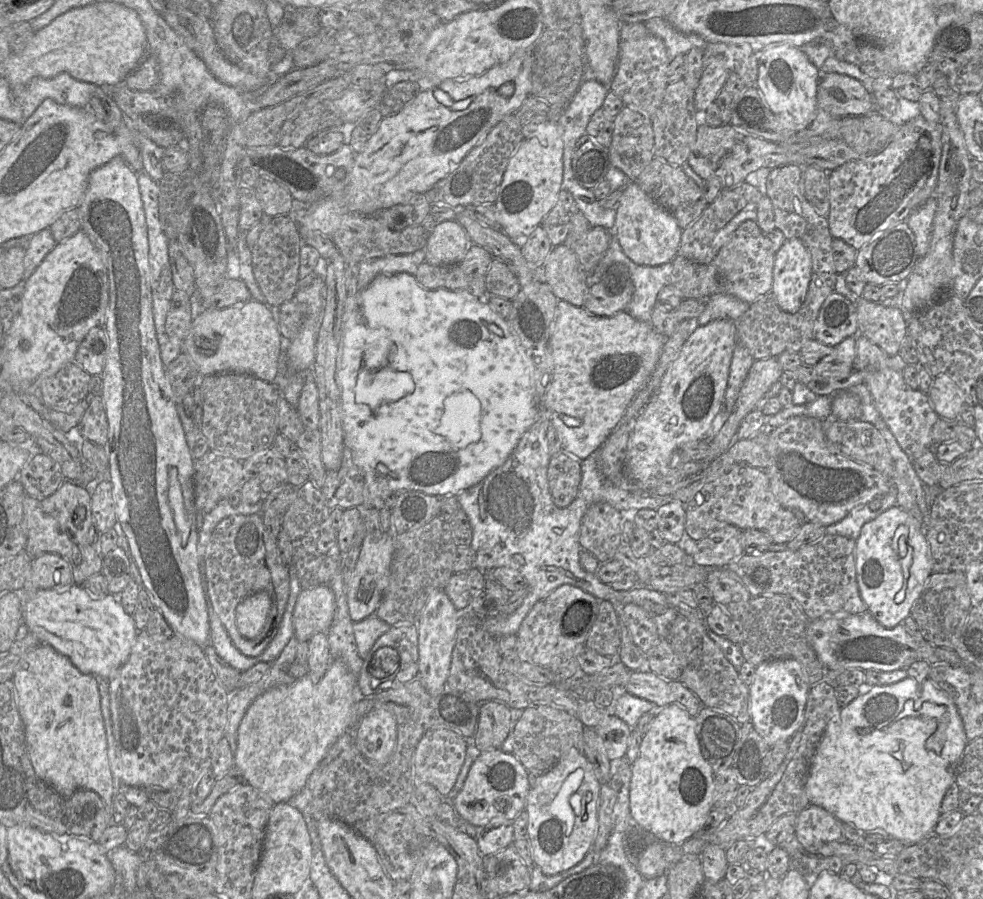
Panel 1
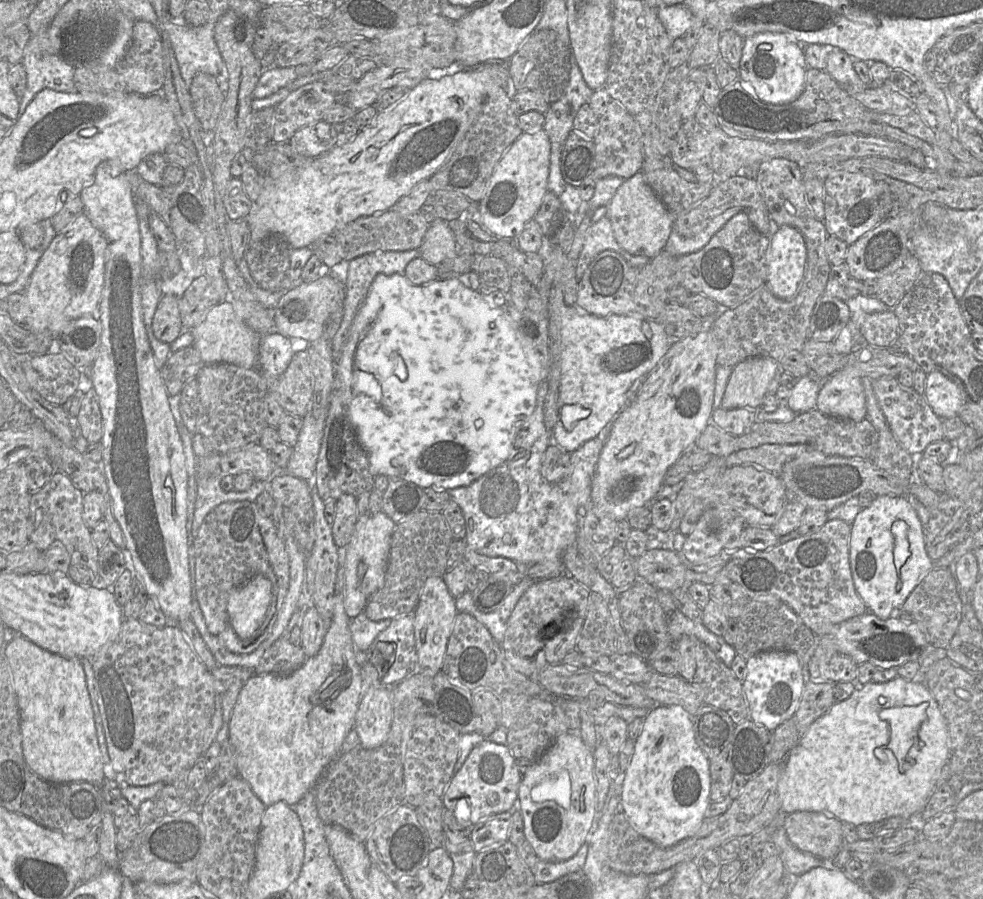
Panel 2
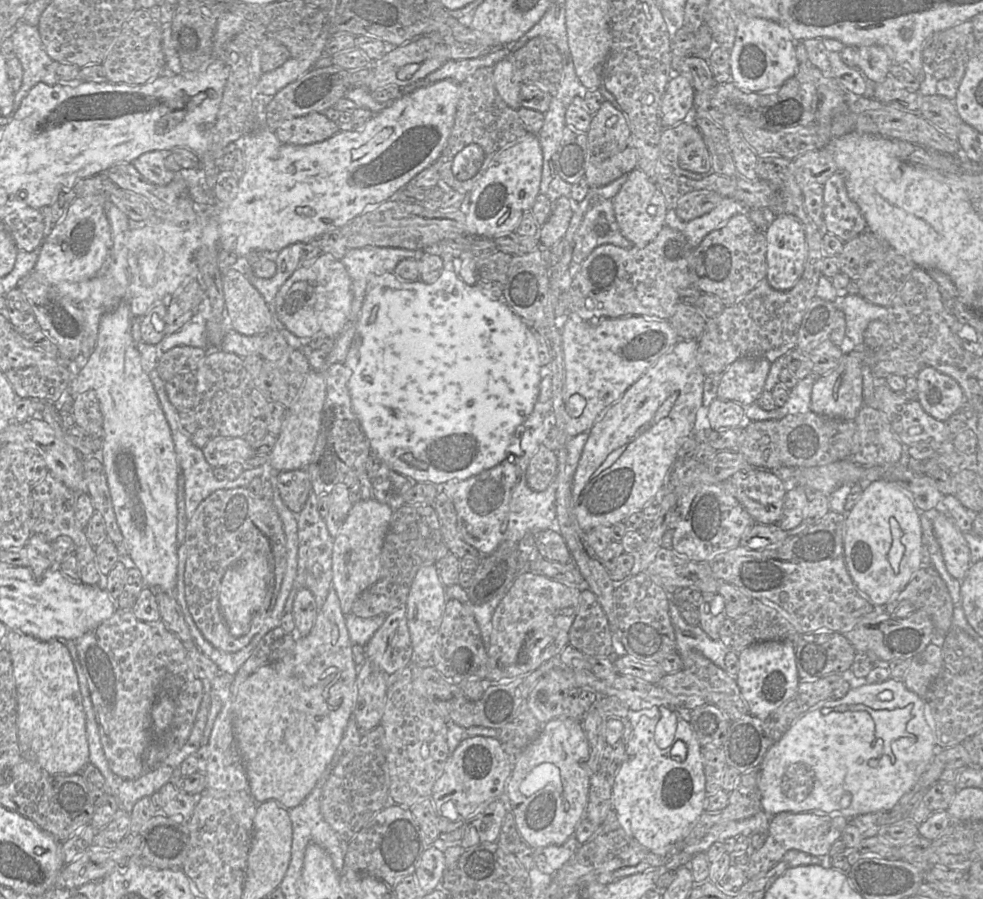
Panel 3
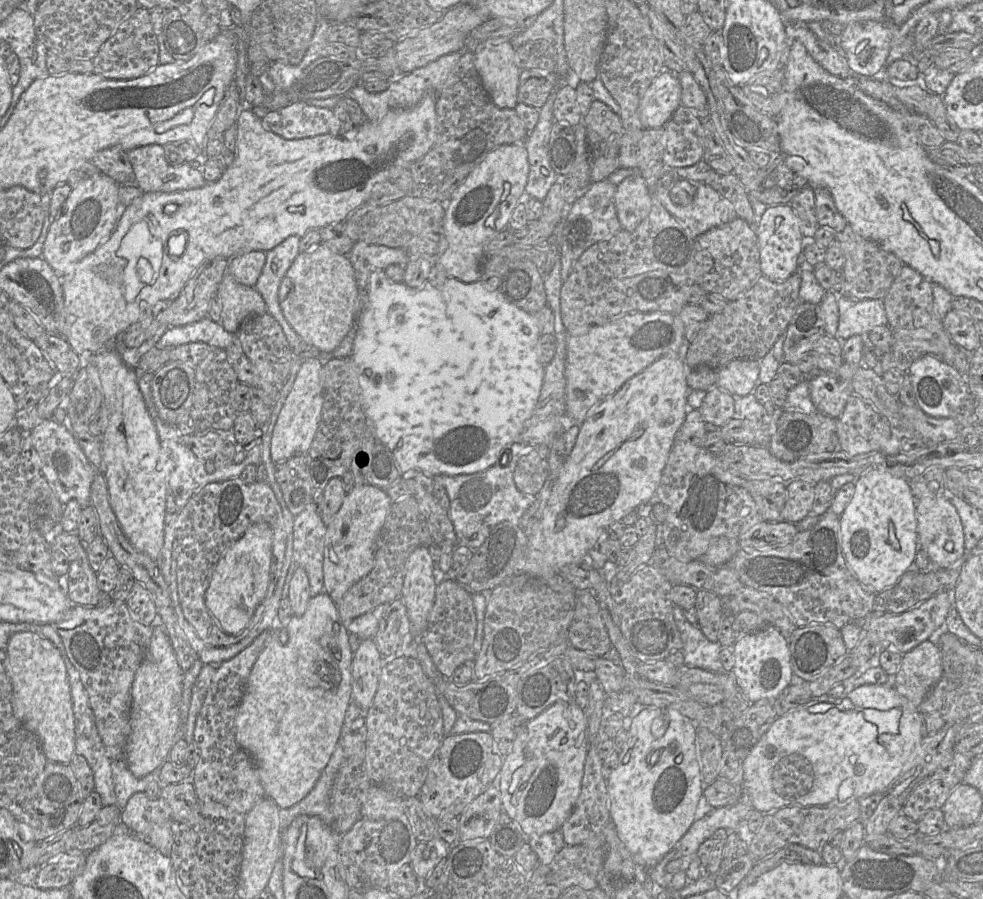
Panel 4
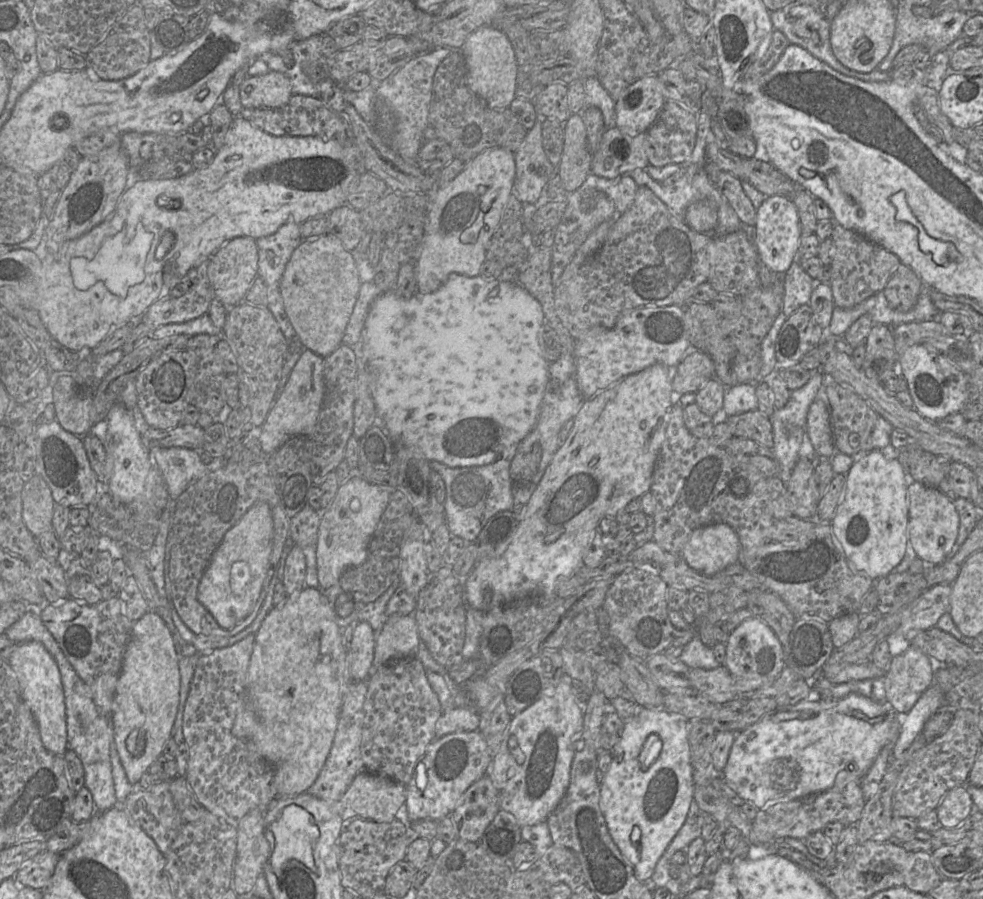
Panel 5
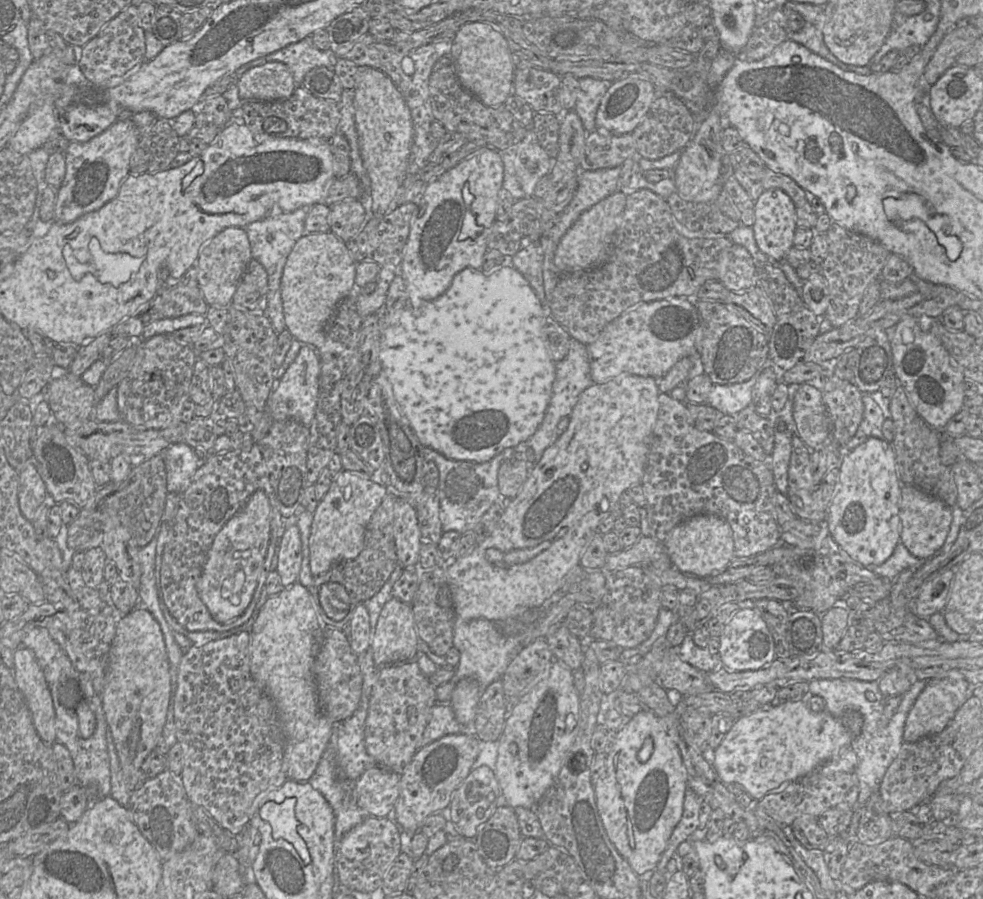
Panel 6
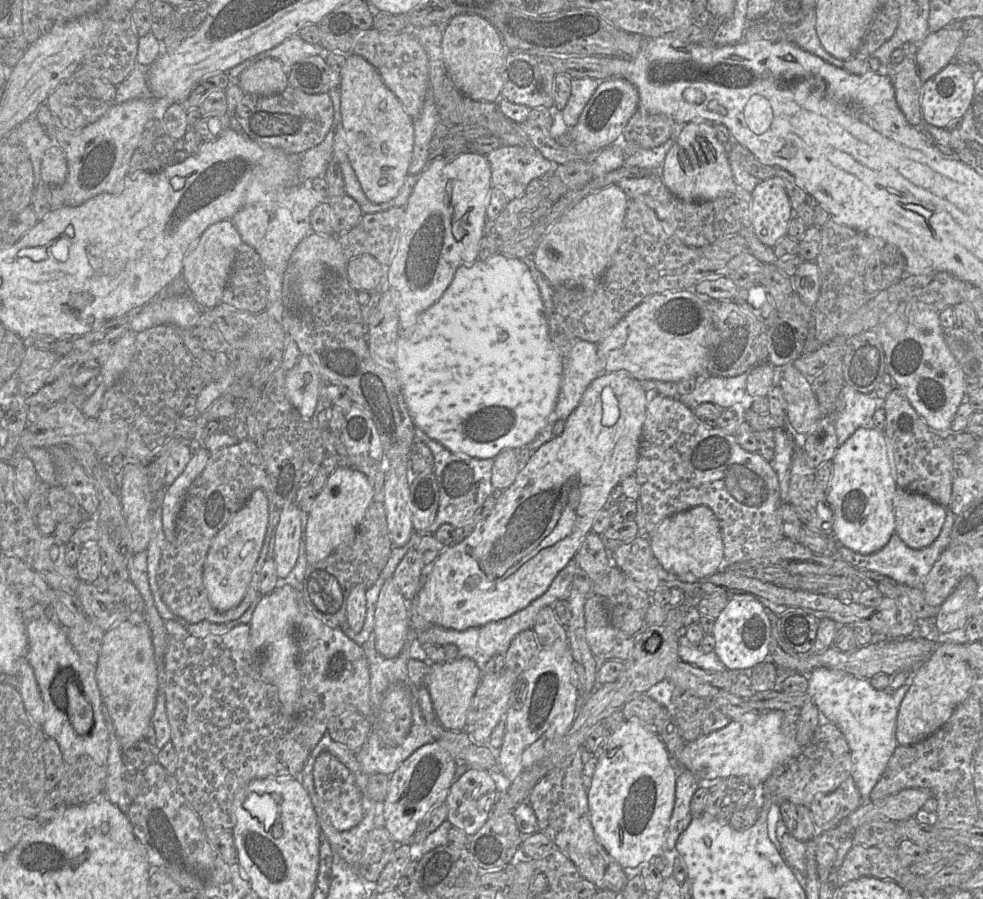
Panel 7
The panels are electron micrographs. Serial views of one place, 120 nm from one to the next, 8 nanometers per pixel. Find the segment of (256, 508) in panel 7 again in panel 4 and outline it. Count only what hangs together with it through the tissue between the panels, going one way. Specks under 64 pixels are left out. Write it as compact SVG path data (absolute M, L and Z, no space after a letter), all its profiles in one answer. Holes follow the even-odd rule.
M264 522L256 523L218 561L205 593L205 603L224 632L242 637L249 631L249 624L267 594L271 546L270 526Z

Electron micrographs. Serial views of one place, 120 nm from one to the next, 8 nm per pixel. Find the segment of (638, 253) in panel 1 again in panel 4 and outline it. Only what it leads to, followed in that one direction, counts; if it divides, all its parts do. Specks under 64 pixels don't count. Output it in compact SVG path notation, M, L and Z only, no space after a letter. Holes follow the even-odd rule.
M633 174L621 181L615 190L614 204L621 228L635 230L648 216L654 198L645 179Z

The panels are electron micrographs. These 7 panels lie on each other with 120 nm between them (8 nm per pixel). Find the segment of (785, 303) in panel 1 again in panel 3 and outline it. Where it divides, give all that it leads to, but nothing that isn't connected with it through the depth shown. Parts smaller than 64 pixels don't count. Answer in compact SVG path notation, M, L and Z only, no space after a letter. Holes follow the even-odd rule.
M778 215L768 224L764 233L766 238L766 280L779 291L786 291L795 286L803 273L807 259L807 243L801 222L791 215Z

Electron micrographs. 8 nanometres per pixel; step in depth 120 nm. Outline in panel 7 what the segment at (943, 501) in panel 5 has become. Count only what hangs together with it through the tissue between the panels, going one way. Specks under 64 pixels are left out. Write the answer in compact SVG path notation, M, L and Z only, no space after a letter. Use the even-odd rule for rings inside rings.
M897 486L893 499L895 532L910 548L922 549L935 541L944 524L947 508L920 493Z

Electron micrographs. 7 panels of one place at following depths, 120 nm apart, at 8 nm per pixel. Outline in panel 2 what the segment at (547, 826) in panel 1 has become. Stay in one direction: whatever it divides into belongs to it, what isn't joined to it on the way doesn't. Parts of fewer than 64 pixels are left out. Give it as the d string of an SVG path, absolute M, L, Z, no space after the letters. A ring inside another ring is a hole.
M565 733L522 775L518 799L524 836L539 859L568 860L586 843L597 811L594 763L593 750L578 736Z

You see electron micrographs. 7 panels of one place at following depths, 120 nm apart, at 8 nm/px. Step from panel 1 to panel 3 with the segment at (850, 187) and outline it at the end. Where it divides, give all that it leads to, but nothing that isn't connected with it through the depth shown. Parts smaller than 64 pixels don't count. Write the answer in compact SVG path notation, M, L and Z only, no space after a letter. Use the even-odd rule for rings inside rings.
M832 174L823 184L823 220L828 233L846 242L867 227L866 219L848 195L844 174Z

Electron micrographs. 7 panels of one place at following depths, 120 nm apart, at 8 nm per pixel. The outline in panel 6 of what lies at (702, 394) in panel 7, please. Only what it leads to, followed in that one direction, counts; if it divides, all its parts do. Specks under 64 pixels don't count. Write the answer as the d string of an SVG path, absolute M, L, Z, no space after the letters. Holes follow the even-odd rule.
M754 377L734 384L714 384L707 404L723 414L734 415L752 403L752 390L755 384Z

